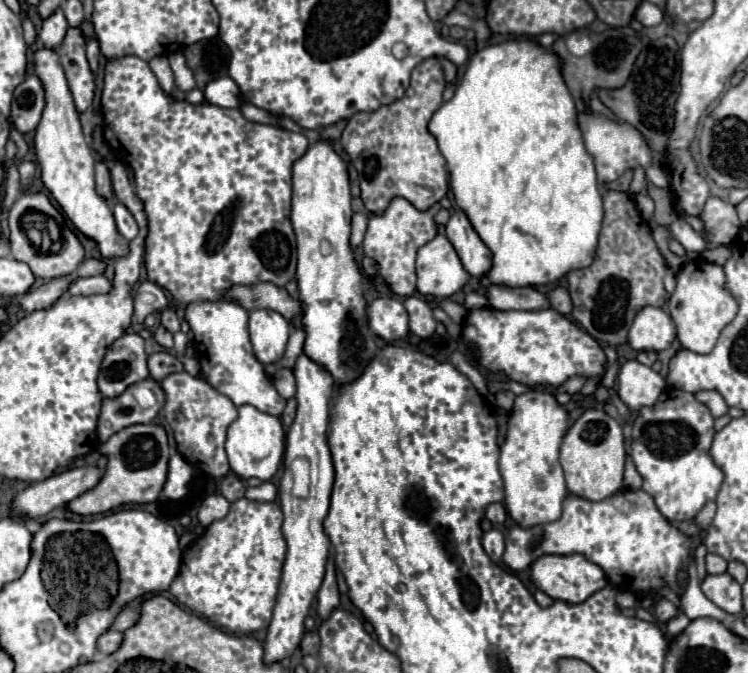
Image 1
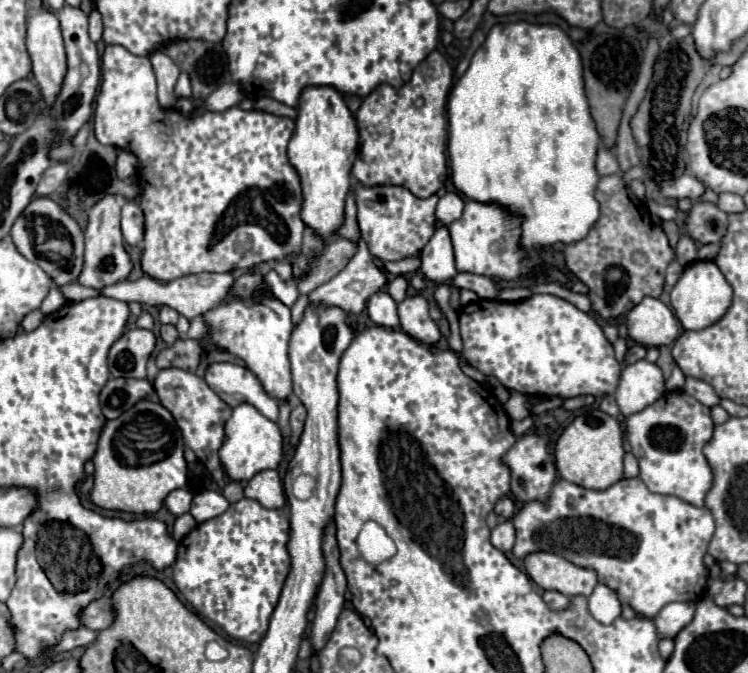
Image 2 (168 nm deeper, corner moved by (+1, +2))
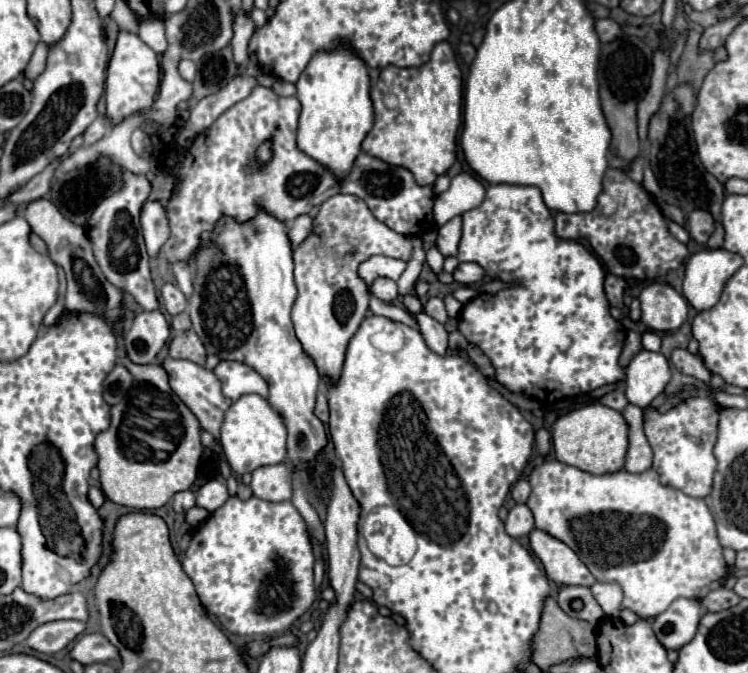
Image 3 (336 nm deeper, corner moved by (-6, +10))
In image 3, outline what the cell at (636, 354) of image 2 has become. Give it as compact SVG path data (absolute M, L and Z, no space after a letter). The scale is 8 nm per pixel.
M629 332L627 334L627 340L625 340L625 346L623 346L623 352L621 352L619 358L619 364L621 368L625 369L627 364L631 362L631 358L641 350L641 336L637 332Z

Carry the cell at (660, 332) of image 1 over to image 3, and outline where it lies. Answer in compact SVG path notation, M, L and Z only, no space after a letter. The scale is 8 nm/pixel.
M649 282L639 294L641 322L651 330L677 330L687 318L687 302L669 284Z

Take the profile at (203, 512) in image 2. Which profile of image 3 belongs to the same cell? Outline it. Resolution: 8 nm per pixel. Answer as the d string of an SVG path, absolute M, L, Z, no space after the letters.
M209 480L207 484L203 484L197 492L197 506L215 512L217 508L221 508L229 498L227 486L219 480Z

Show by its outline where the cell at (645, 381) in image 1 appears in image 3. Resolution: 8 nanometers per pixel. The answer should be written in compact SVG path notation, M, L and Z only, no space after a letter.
M639 350L625 370L625 396L631 404L647 408L671 378L669 360L661 352Z

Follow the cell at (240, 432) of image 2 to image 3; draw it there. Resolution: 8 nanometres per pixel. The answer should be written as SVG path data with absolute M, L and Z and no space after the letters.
M245 394L229 406L223 418L219 440L223 446L225 458L235 474L253 472L261 466L281 464L287 458L287 448L285 448L287 428L281 416L259 394Z

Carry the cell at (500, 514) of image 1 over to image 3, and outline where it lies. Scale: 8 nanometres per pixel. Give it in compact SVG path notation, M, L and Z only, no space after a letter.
M521 478L521 480L511 488L511 496L513 496L513 500L519 502L519 504L523 504L523 502L529 498L529 494L531 494L531 486L529 486L529 482L527 482L525 478Z

